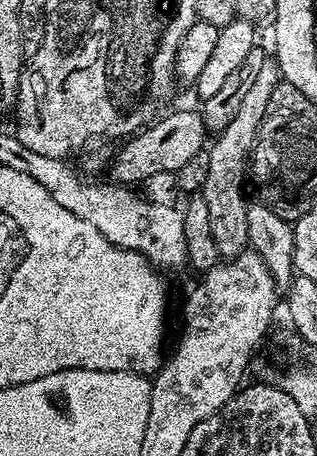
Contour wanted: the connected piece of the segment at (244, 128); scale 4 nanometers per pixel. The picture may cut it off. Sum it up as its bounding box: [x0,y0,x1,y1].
[203,58,282,258]

